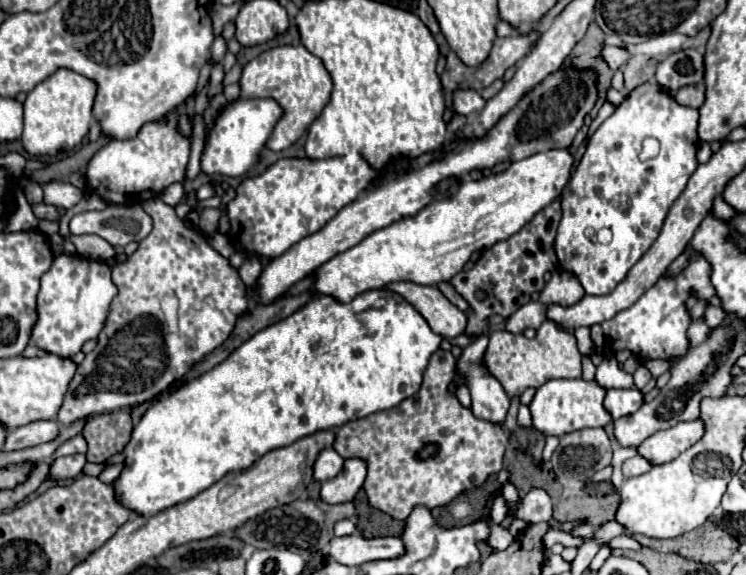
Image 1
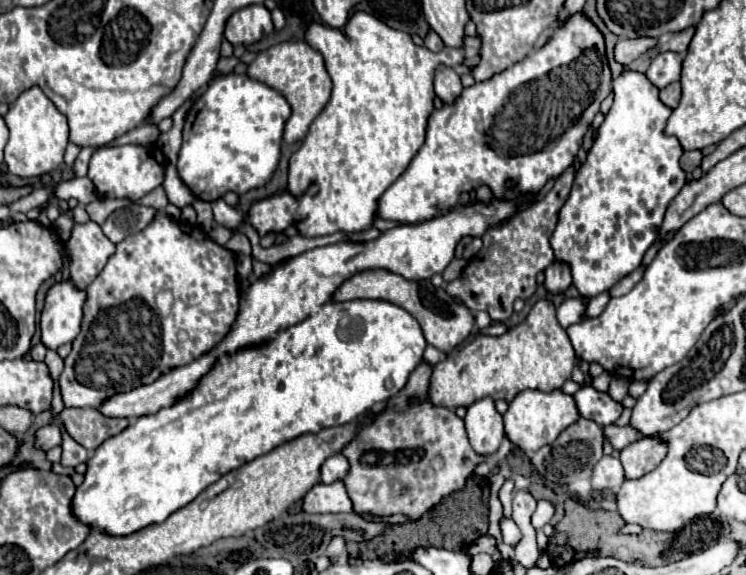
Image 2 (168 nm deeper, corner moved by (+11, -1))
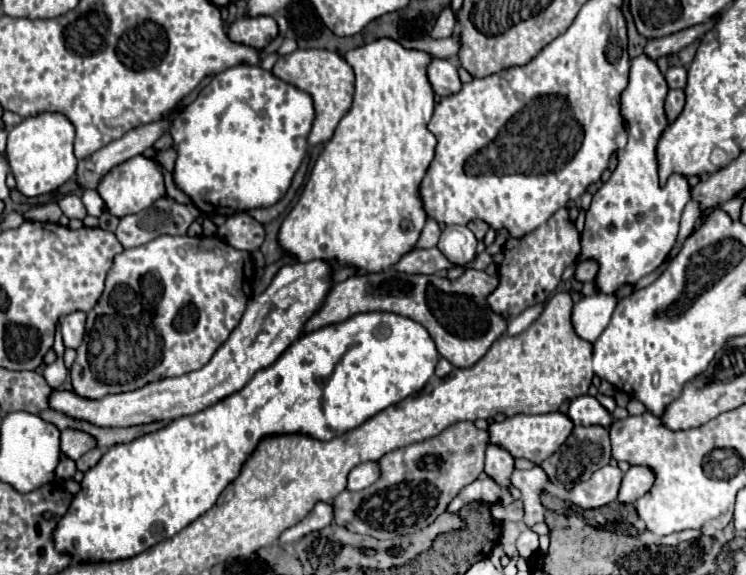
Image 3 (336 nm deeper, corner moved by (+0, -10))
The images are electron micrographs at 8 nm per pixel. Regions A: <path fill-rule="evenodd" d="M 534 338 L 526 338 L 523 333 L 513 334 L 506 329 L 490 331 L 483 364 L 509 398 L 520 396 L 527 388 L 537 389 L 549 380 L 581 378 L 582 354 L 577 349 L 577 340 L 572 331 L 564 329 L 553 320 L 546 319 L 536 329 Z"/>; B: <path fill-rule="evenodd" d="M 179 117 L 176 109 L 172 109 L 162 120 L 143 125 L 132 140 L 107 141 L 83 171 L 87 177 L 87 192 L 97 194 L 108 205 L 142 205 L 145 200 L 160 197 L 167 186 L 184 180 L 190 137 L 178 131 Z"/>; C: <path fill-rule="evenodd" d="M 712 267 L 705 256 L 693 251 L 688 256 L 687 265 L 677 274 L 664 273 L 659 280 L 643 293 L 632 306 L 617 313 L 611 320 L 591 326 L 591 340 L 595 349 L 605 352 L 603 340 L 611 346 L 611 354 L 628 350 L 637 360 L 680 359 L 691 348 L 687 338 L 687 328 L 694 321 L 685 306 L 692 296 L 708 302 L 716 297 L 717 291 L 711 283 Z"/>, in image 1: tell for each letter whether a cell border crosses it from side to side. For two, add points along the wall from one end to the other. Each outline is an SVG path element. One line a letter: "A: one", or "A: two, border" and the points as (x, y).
A: one
B: one
C: one

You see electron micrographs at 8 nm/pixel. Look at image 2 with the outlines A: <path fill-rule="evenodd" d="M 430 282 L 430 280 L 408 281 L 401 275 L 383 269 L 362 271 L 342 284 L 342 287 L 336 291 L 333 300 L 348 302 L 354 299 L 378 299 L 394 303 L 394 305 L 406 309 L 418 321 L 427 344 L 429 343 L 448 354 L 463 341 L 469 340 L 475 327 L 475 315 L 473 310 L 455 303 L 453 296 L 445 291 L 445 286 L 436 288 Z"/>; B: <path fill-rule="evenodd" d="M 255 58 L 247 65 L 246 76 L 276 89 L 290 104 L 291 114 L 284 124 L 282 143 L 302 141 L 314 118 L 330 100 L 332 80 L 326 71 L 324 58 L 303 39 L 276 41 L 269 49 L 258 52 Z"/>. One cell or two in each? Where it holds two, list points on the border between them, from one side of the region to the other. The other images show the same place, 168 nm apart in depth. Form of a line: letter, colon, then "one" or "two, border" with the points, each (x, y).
A: one
B: one

